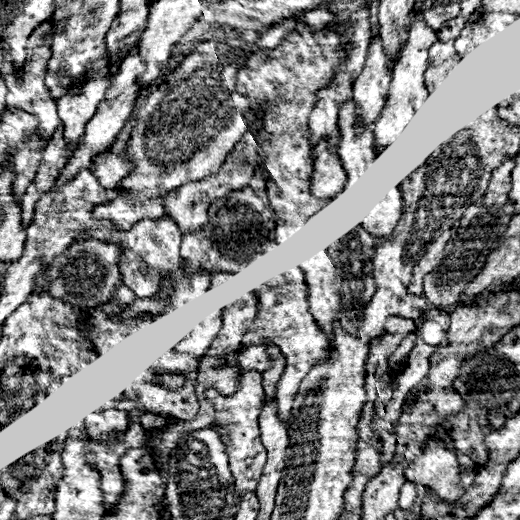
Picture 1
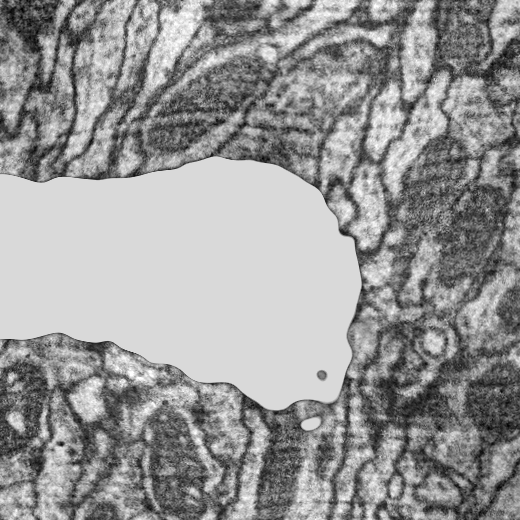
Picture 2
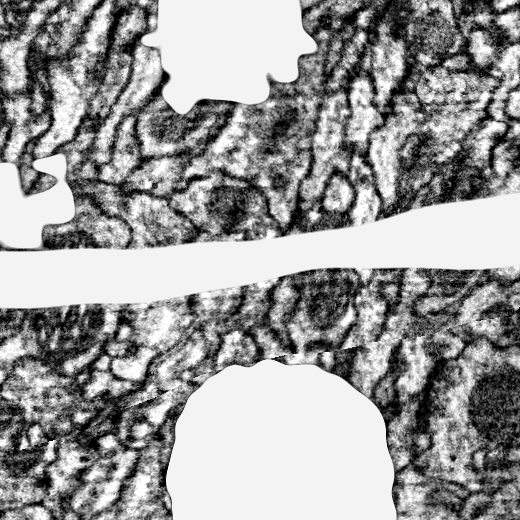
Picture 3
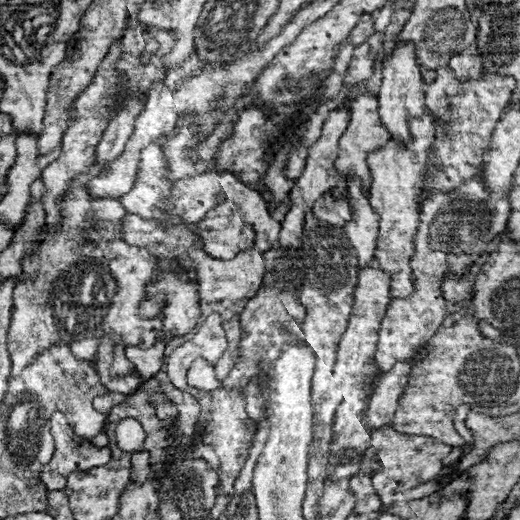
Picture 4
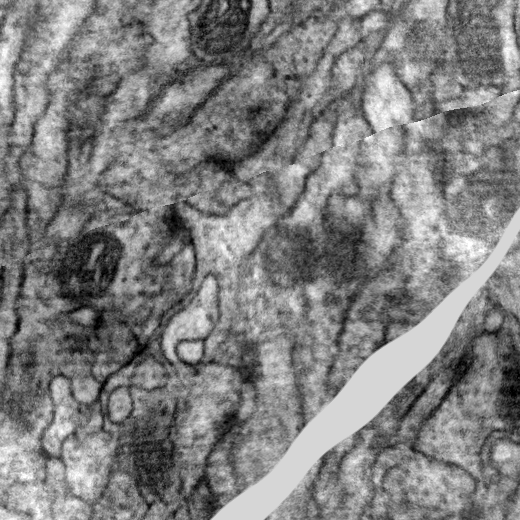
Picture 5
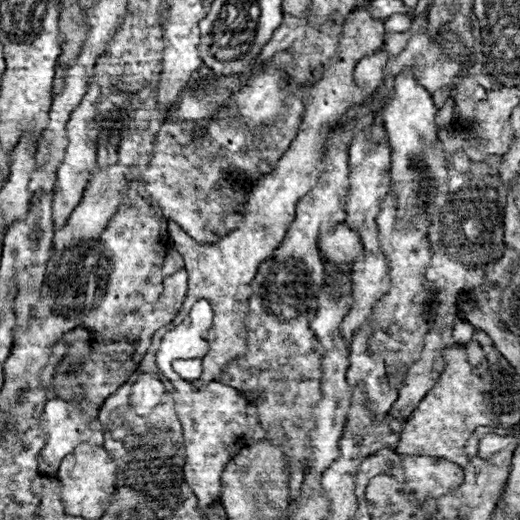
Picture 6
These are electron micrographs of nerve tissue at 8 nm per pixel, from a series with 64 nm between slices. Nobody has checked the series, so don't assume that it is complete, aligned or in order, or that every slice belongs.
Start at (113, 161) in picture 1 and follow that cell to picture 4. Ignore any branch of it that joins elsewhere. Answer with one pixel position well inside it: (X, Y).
(154, 186)

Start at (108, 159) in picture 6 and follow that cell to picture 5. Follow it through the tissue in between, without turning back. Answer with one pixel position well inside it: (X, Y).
(79, 154)

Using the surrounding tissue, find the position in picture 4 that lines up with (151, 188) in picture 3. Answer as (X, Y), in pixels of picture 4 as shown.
(173, 218)

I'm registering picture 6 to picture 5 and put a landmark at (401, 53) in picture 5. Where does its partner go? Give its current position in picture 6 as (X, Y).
(425, 55)

